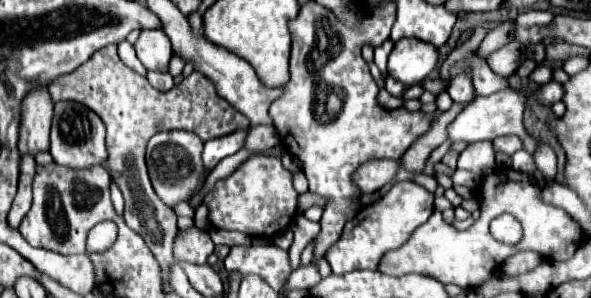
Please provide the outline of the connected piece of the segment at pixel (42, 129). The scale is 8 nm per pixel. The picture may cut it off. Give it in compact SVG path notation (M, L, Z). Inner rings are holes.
M37 89L27 97L23 103L23 129L19 133L19 151L23 155L35 157L41 151L49 151L49 129L51 129L51 119L53 119L53 101L47 89Z

